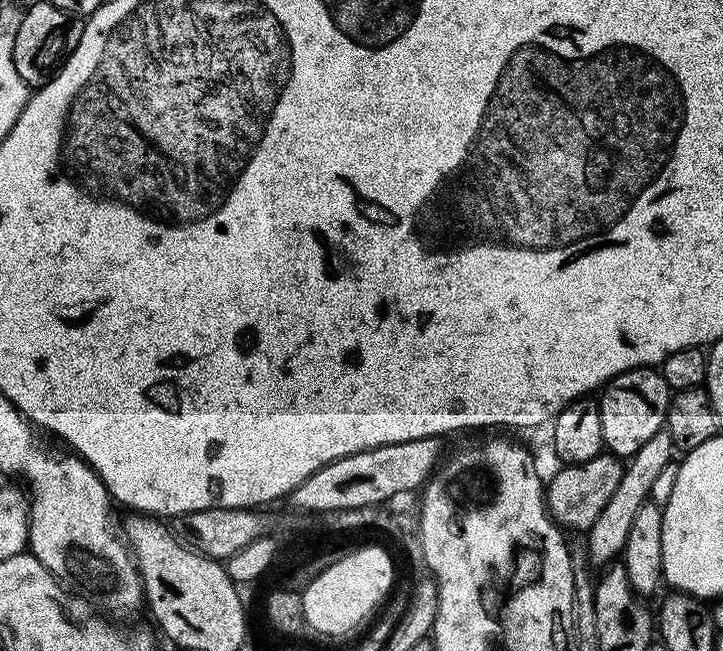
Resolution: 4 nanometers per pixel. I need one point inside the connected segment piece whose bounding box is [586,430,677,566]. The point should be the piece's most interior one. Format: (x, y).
(607, 538)

